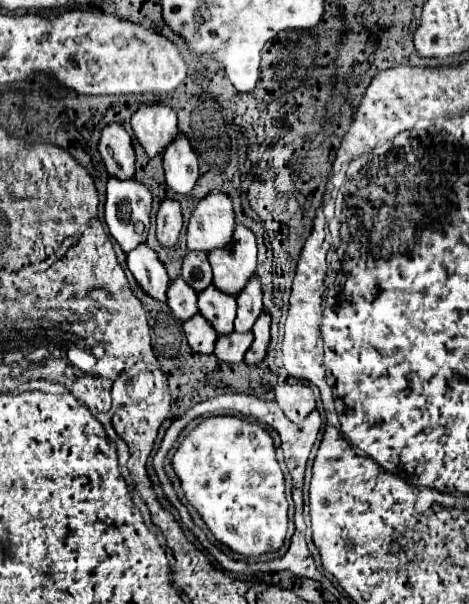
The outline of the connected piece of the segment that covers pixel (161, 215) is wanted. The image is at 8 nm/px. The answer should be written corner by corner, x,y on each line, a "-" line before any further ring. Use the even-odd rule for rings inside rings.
163,199
157,211
157,239
165,247
177,243
181,231
181,207
175,199

